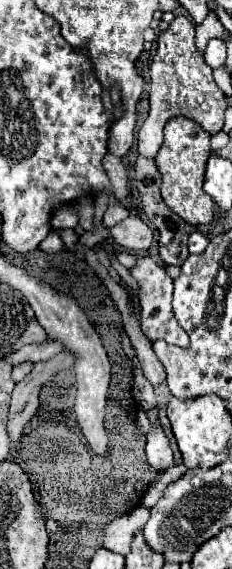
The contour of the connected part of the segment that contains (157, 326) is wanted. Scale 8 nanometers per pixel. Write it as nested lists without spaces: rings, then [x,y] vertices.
[[[140,257],[138,265],[130,271],[132,277],[140,285],[140,327],[150,341],[164,339],[178,347],[188,347],[188,333],[178,325],[178,319],[172,311],[172,279],[162,265],[158,265],[152,257]]]

